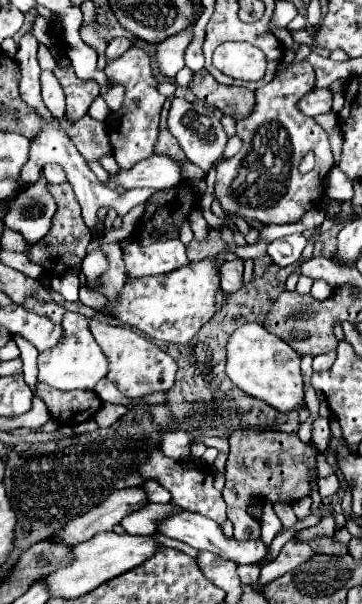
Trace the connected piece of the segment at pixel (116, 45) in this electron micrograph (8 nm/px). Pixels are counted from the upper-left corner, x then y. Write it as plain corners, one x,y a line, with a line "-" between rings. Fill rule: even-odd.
115,37
109,41
109,47
107,47
107,59
115,59
119,55
123,55
129,47
131,47
131,39
125,39
125,37

